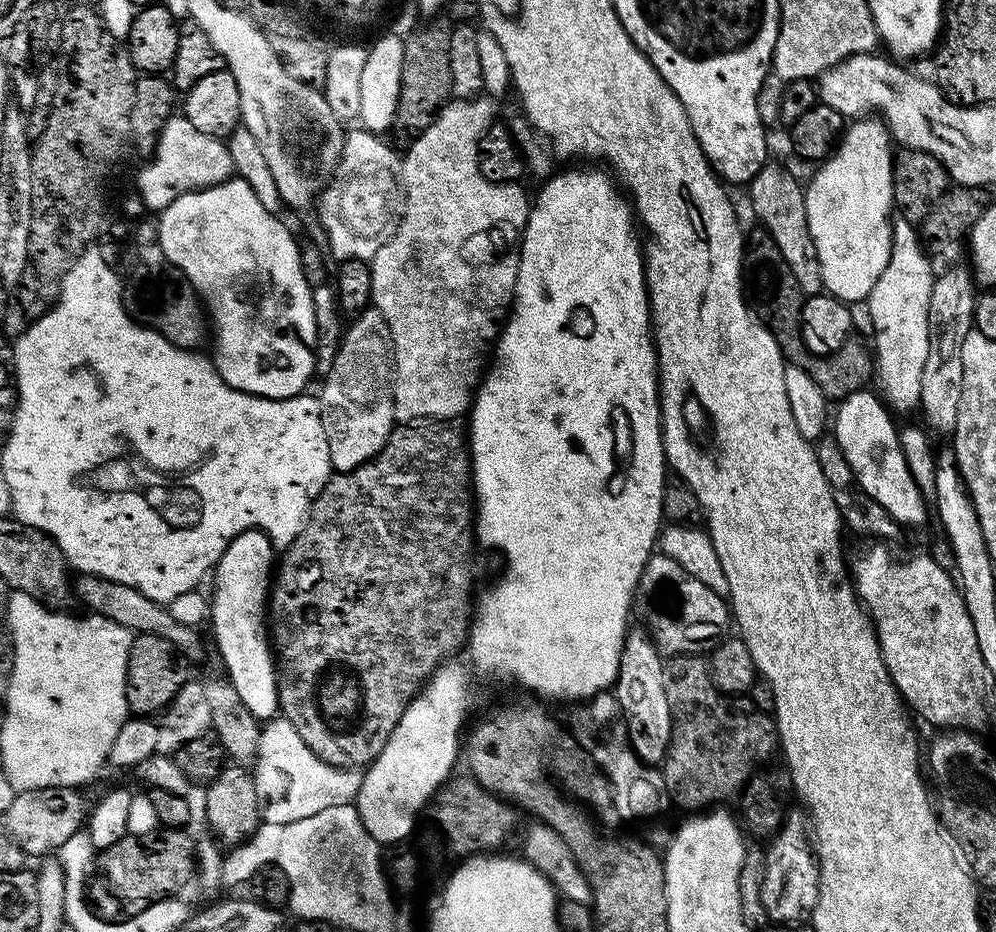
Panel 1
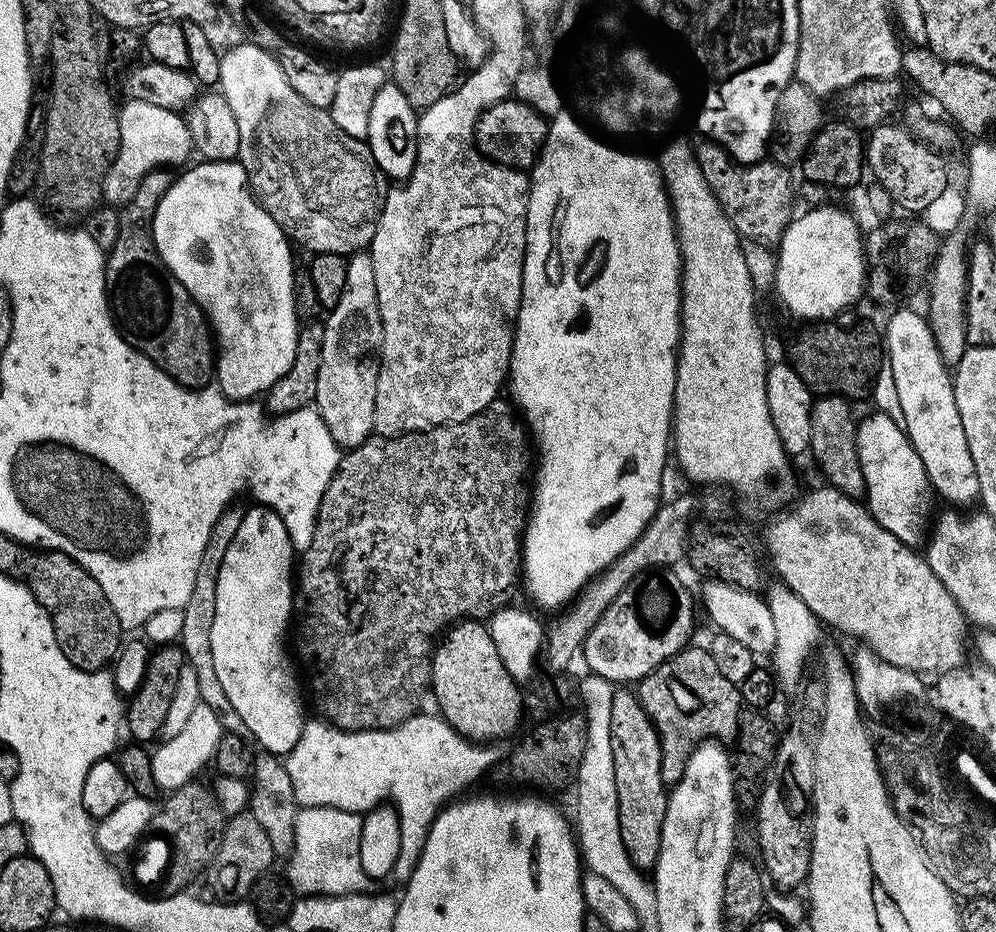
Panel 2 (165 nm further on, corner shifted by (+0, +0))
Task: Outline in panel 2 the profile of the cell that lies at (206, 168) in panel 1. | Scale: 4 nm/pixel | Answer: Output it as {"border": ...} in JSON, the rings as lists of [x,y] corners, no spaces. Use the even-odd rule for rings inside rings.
{"border":[[[129,99],[127,103],[121,103],[118,108],[120,145],[114,162],[108,167],[102,185],[102,200],[108,206],[123,206],[126,202],[130,202],[130,198],[134,198],[134,190],[138,190],[142,178],[146,178],[148,172],[153,172],[156,168],[180,164],[188,155],[193,155],[194,152],[192,135],[185,117],[179,111],[163,108],[162,106],[150,106],[150,102],[142,102],[141,100]]]}

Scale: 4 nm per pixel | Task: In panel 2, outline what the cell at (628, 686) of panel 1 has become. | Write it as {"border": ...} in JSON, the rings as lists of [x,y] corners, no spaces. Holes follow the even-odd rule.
{"border":[[[616,690],[612,693],[612,705],[610,706],[610,750],[614,754],[614,786],[618,786],[618,826],[622,834],[622,842],[626,846],[626,854],[634,861],[637,868],[641,870],[655,869],[656,859],[660,853],[660,843],[662,842],[662,822],[666,818],[666,806],[668,805],[668,792],[662,782],[662,746],[660,745],[660,735],[658,730],[652,725],[652,720],[646,714],[646,710],[640,705],[639,695],[632,690]]]}

